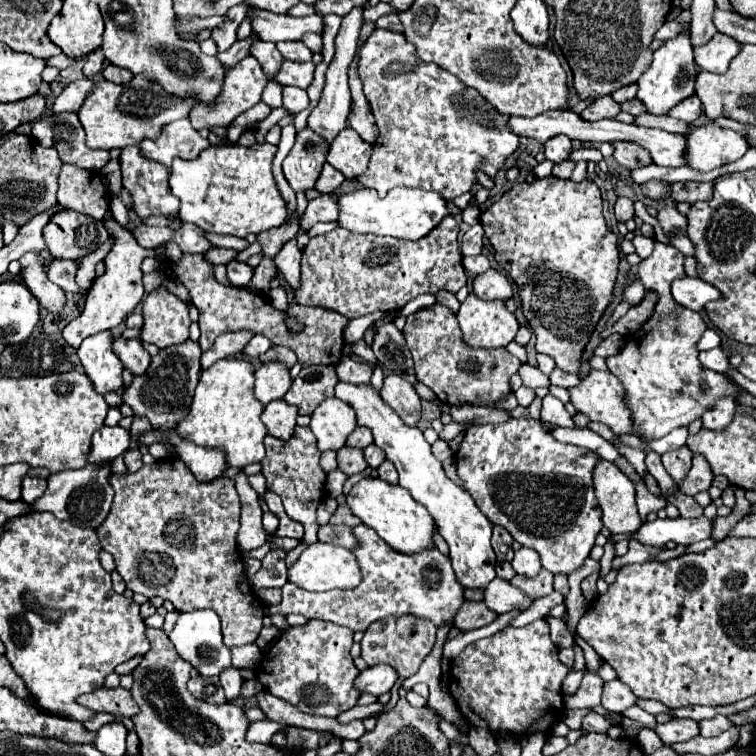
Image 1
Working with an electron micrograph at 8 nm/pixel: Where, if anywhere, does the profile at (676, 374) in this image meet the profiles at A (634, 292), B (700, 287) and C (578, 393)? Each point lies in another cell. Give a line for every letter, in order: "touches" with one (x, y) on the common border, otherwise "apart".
A: touches (639, 280)
B: touches (676, 300)
C: touches (625, 399)

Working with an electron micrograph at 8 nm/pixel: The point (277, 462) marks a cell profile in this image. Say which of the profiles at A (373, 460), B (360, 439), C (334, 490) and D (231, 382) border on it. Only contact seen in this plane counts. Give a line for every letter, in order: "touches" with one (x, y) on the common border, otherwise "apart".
A: apart
B: apart
C: touches (325, 483)
D: touches (264, 448)

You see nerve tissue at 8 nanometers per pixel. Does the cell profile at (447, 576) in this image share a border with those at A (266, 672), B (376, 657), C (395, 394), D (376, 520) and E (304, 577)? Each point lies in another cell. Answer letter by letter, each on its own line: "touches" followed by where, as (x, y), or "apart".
A: touches (333, 623)
B: touches (400, 616)
C: apart
D: touches (390, 545)
E: touches (336, 588)

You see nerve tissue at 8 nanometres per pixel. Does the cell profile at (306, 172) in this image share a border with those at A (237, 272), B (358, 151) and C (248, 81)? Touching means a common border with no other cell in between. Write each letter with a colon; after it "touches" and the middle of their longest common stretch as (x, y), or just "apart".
A: apart
B: touches (327, 153)
C: apart

